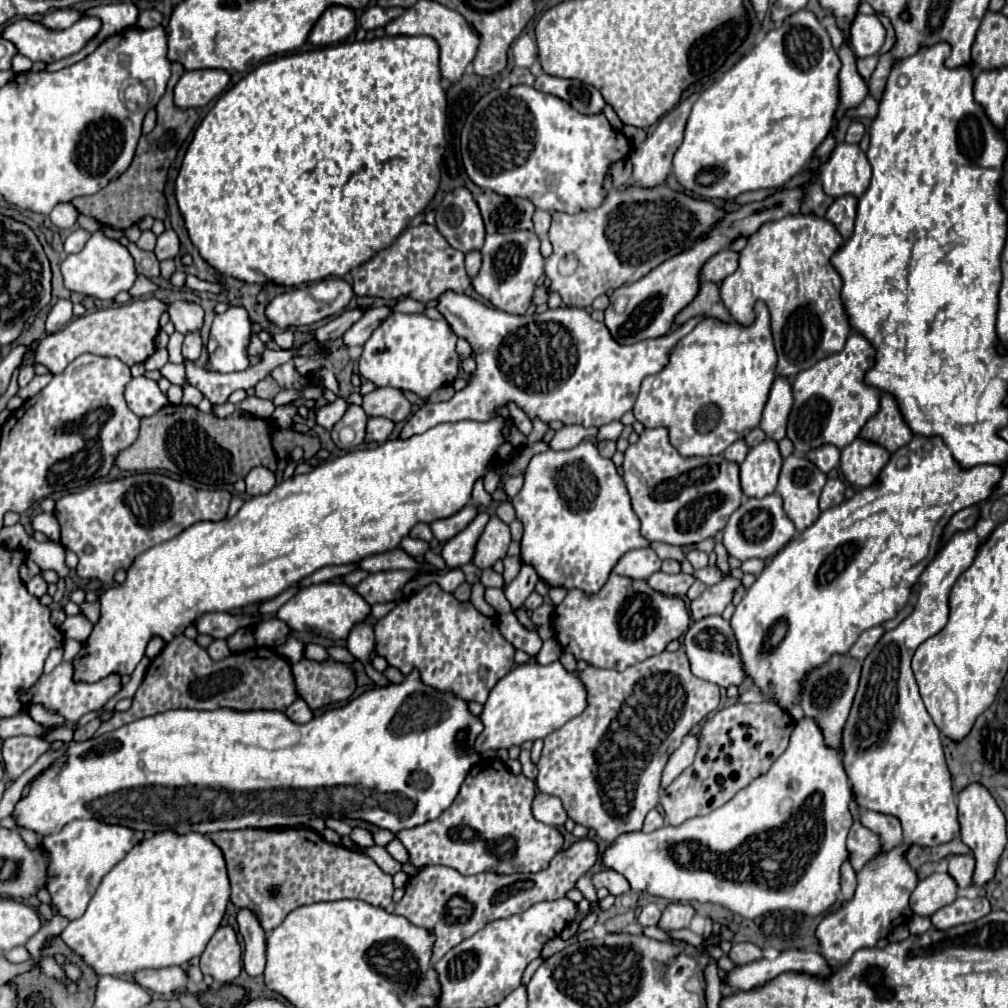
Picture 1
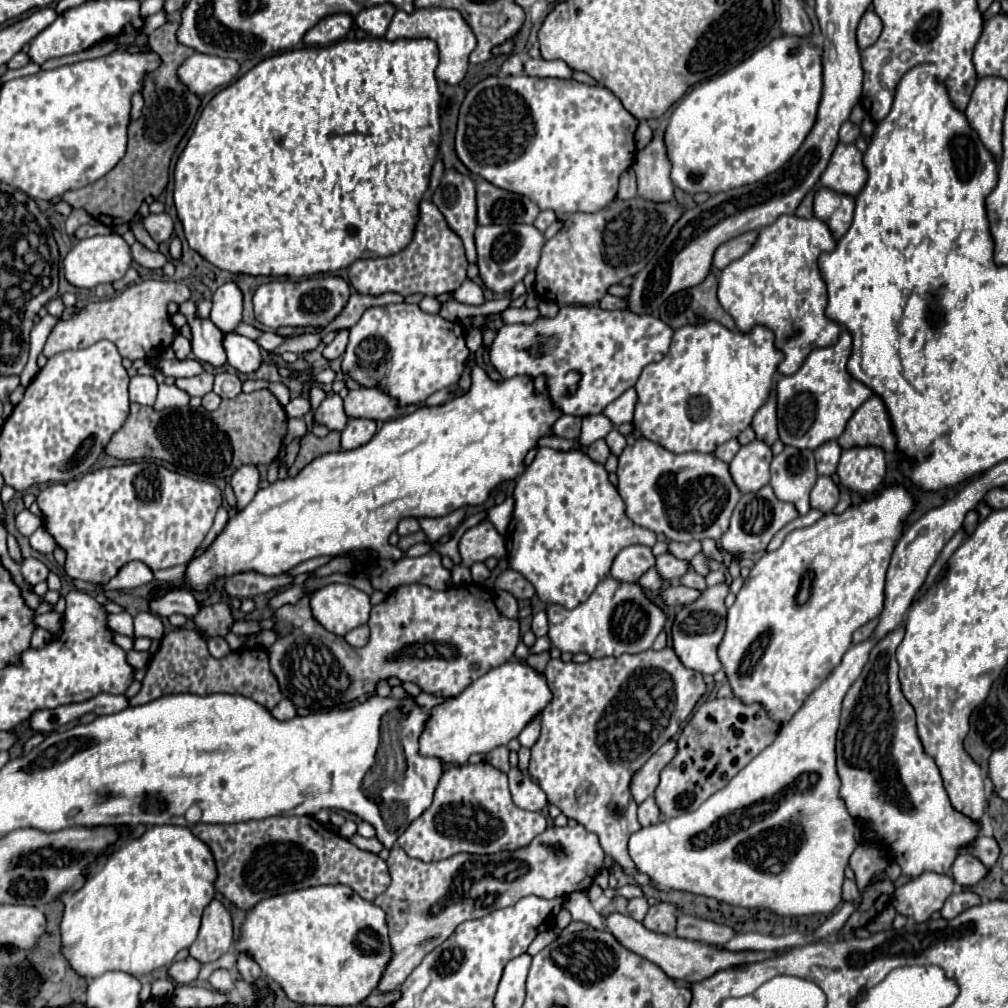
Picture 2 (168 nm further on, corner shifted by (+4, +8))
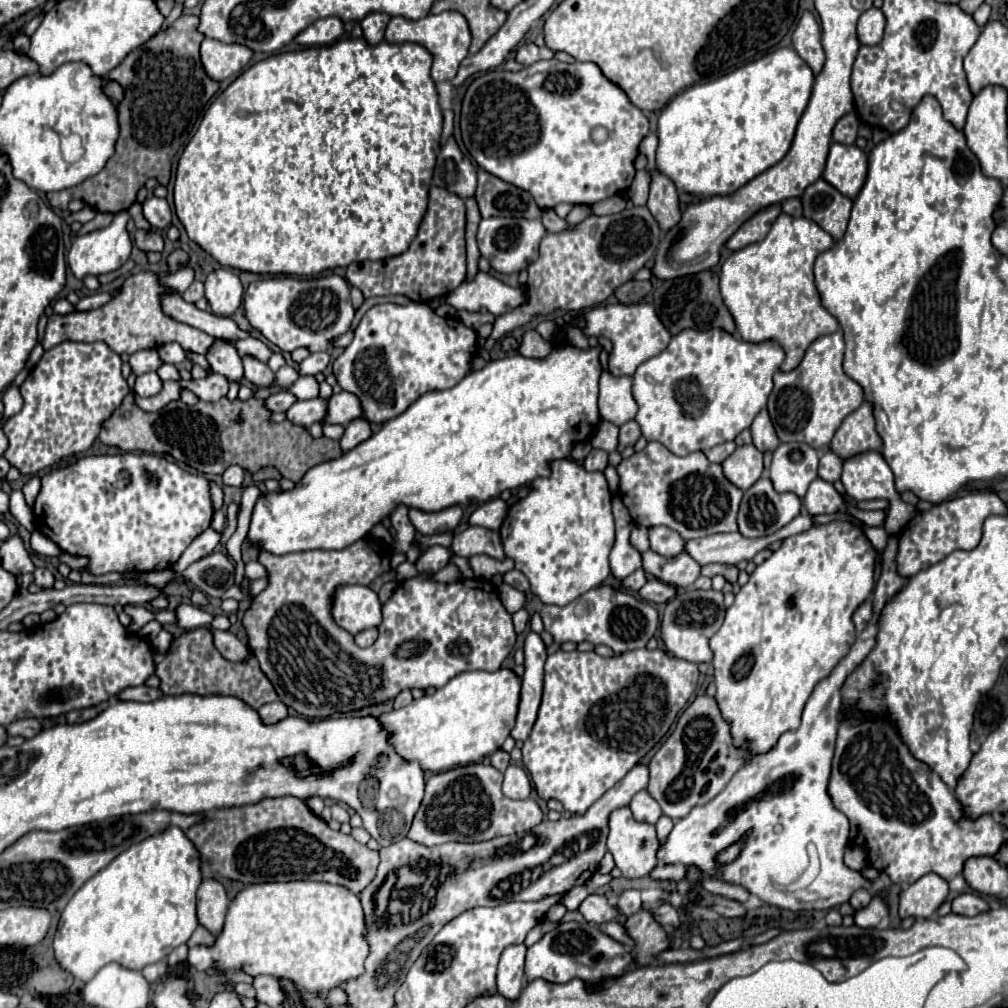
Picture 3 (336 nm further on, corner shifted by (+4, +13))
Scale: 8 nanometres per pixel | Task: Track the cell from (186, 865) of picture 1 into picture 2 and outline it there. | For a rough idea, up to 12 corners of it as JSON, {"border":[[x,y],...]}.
{"border":[[149,826],[63,898],[85,980],[169,966],[215,896],[209,848]]}

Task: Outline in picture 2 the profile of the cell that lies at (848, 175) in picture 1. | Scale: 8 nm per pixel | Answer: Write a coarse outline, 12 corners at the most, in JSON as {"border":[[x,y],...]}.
{"border":[[837,144],[821,184],[857,196],[867,182],[863,154]]}

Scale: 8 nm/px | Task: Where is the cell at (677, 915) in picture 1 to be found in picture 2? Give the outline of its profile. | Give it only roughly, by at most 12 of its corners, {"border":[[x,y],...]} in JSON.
{"border":[[659,902],[649,908],[643,926],[675,936],[675,906]]}

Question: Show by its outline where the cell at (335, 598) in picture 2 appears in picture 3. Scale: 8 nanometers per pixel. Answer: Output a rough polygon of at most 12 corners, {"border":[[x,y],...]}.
{"border":[[365,585],[333,593],[331,615],[355,635],[381,623],[381,603]]}

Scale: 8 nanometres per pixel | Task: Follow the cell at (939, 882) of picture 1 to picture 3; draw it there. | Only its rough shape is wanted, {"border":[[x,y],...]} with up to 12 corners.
{"border":[[927,873],[899,895],[899,917],[929,919],[949,885]]}

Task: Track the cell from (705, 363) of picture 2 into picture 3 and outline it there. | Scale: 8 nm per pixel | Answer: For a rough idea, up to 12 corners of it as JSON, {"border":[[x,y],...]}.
{"border":[[683,329],[633,375],[675,455],[751,443],[777,341]]}

